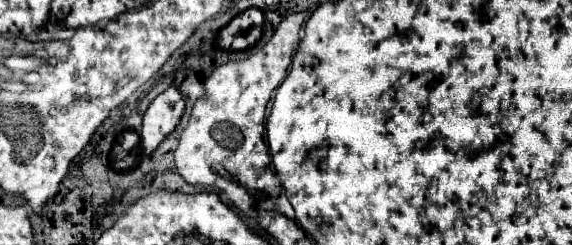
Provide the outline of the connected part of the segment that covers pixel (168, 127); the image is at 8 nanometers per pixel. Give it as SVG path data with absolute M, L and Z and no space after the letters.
M176 87L166 89L150 103L140 133L140 145L144 155L150 155L158 149L158 145L176 129L182 113L184 99Z

